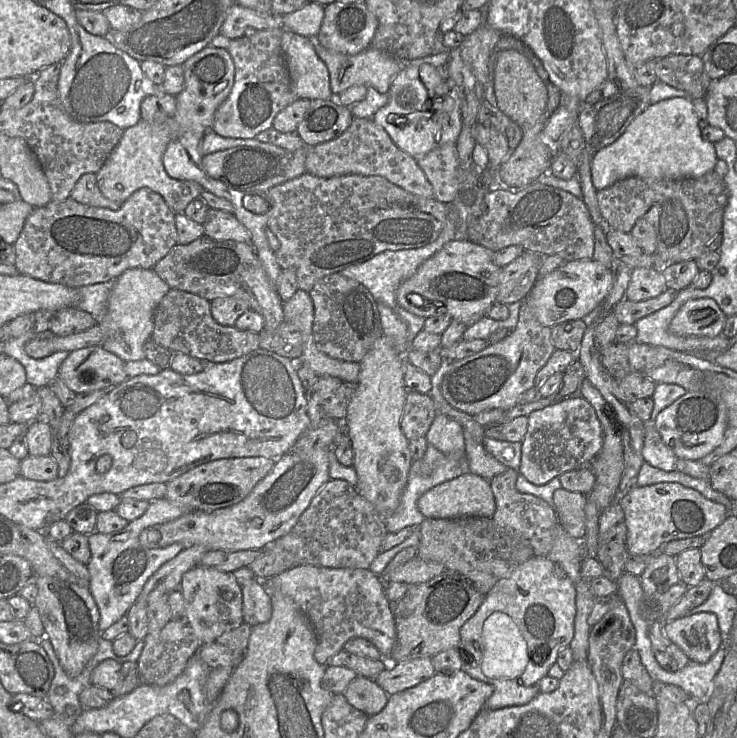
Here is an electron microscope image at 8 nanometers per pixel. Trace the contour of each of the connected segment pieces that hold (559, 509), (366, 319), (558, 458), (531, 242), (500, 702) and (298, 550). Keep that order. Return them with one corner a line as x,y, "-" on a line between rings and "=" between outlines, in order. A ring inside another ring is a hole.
557,489
553,493
553,503
558,520
565,532
574,539
586,536
586,495
=
334,273
319,280
308,292
314,306
312,334
317,349
331,358
360,362
372,348
377,339
383,336
377,301
370,291
360,282
=
582,397
568,398
533,411
527,419
518,472
535,485
544,485
563,473
590,467
603,446
601,423
592,405
=
533,182
520,190
510,190
504,185
501,185
500,189
488,190
484,202
484,212
475,223
471,223
467,228
466,239
469,241
493,252
510,245
520,245
524,250
532,250
541,255
560,255
566,261
592,259
595,224
581,196
561,188
=
535,556
520,565
509,577
499,580
493,588
484,596
484,600
475,614
470,617
460,630
460,645
464,659
463,670
472,678
489,683
493,686
493,694
487,700
483,709
496,710
512,706
520,706
529,703
541,691
539,681
548,675
550,667
556,663
561,649
568,647
574,637
574,625
576,617
576,587
567,577
565,572
546,557
=
329,480
312,499
297,524
273,545
292,554
295,564
337,569
369,569
381,552
387,530
371,503
360,496
356,487
343,480

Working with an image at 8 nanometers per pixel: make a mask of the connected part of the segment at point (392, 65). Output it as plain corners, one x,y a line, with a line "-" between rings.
316,37
313,38
313,44
317,55
328,68
331,91
336,99
343,91
355,85
374,87
380,93
388,93
403,65
402,61
392,55
372,47
357,54
348,55
323,47

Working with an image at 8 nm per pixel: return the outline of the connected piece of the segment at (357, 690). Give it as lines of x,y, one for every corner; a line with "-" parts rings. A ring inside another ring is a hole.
357,676
346,688
343,696
350,705
368,716
378,714
387,705
389,695
367,677

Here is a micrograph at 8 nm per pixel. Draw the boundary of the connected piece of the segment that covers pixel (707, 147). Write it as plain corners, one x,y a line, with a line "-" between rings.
674,97
650,104
615,142
595,152
591,159
591,178
594,187
599,190
631,176
664,180
700,177
713,171
717,161
715,145
702,138
692,99

